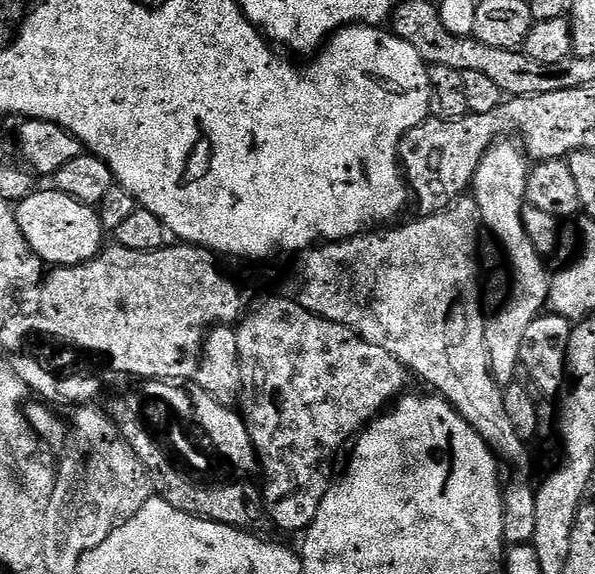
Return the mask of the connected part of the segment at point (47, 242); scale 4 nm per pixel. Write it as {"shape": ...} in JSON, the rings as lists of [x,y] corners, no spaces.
{"shape":[[[36,189],[17,204],[18,224],[30,247],[43,262],[54,267],[71,267],[95,259],[103,250],[102,218],[91,204],[73,199],[57,189]]]}

